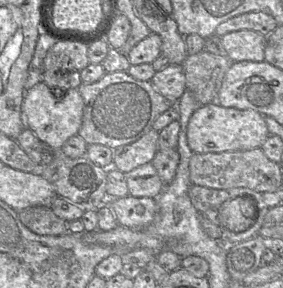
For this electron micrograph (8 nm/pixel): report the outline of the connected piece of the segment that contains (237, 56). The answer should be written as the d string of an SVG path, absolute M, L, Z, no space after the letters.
M238 30L221 37L226 56L231 62L262 62L265 59L266 37L254 30Z

